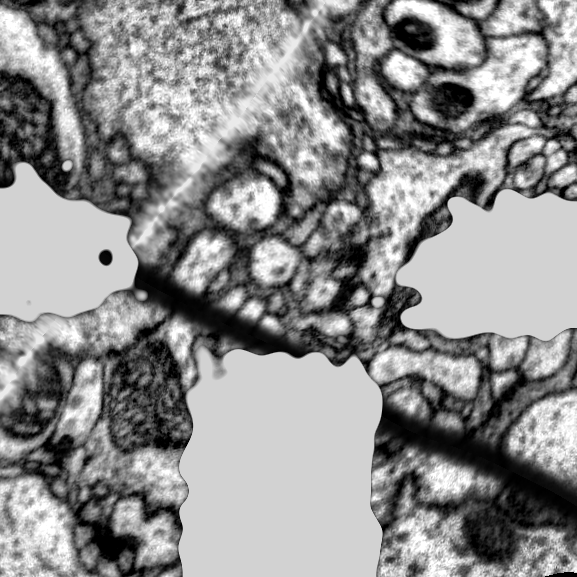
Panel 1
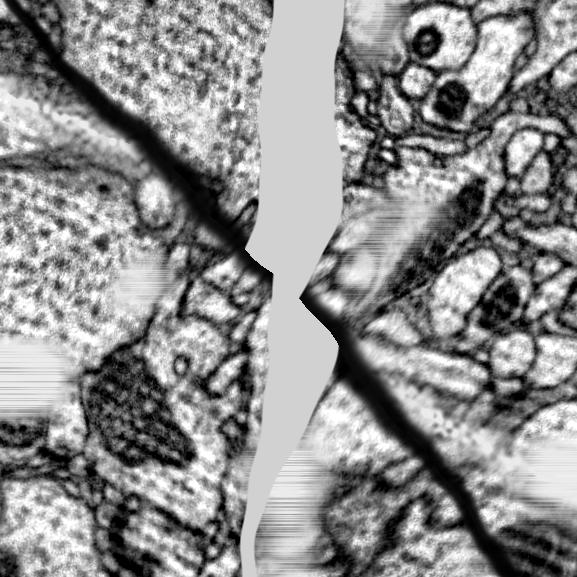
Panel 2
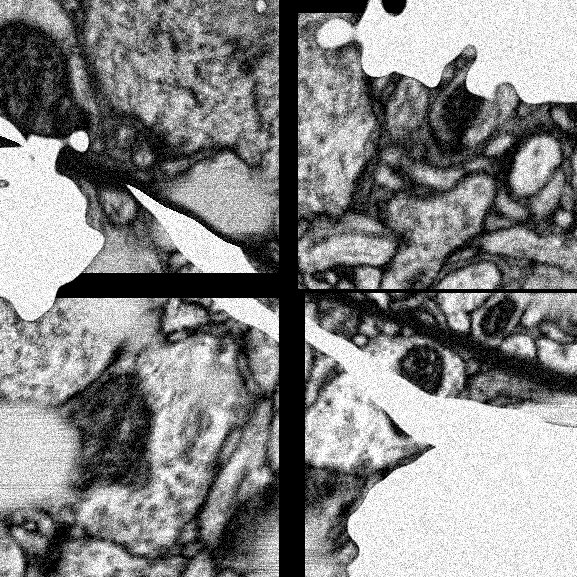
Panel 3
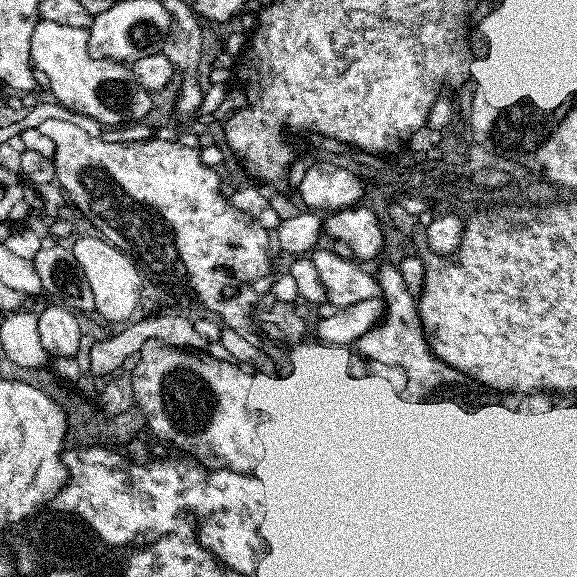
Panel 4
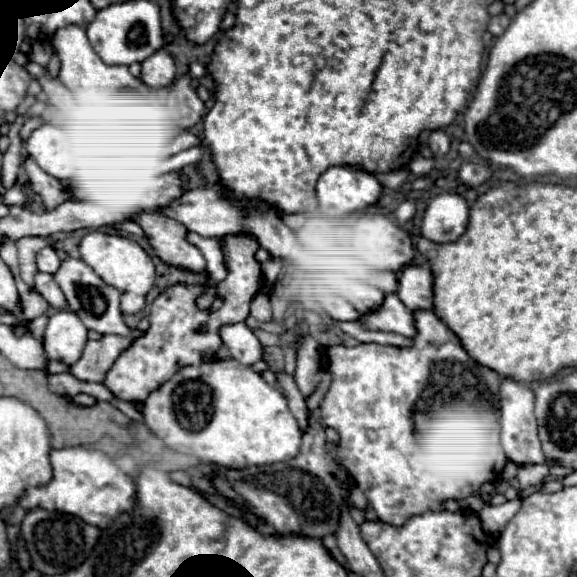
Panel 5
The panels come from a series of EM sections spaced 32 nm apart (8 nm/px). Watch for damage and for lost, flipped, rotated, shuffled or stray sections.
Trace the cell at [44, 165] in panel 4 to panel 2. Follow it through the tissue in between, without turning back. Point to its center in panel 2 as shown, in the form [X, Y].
[538, 179]

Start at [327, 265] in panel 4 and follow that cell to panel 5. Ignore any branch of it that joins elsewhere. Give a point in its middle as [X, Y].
[363, 298]

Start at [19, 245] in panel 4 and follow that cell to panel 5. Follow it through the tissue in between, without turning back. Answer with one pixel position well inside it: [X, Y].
[47, 261]

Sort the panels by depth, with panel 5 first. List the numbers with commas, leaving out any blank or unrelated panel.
5, 3, 2, 1, 4

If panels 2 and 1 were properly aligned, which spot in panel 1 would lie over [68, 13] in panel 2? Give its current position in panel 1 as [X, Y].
[93, 38]

